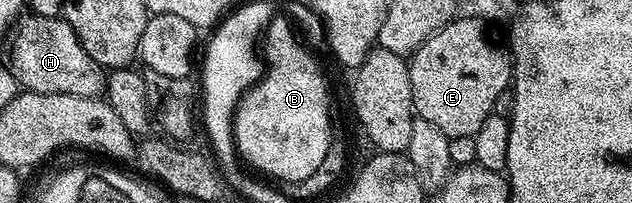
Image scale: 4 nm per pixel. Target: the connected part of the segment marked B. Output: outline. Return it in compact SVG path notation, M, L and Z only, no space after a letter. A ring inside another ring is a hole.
M280 16L269 22L266 37L262 42L262 54L266 59L266 69L259 82L240 100L234 115L236 152L256 170L261 170L269 179L277 183L291 184L306 180L326 160L326 152L334 141L332 118L328 115L328 82L316 63L316 58L296 39L292 26Z

